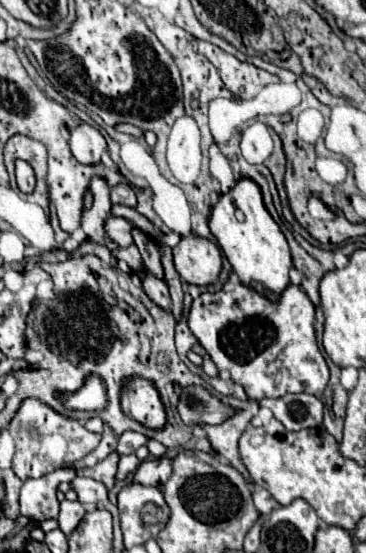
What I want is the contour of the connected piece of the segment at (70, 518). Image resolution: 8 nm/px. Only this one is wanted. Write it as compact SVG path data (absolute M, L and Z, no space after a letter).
M62 502L60 504L60 514L58 514L58 522L60 522L60 530L64 534L72 534L76 530L76 526L80 524L80 520L84 518L86 510L80 502Z

